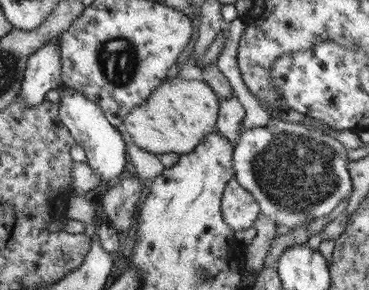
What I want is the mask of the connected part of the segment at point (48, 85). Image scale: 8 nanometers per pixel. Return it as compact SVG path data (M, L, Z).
M56 39L36 49L25 62L23 79L18 95L27 107L39 105L47 91L61 85L61 61L56 48Z

